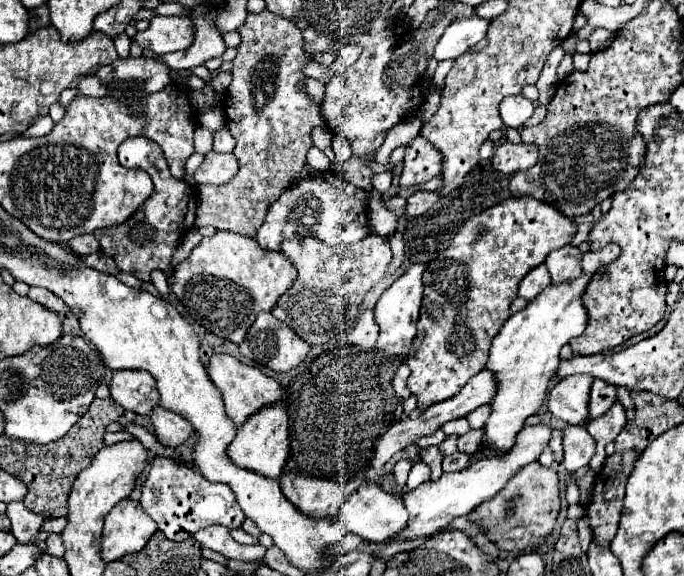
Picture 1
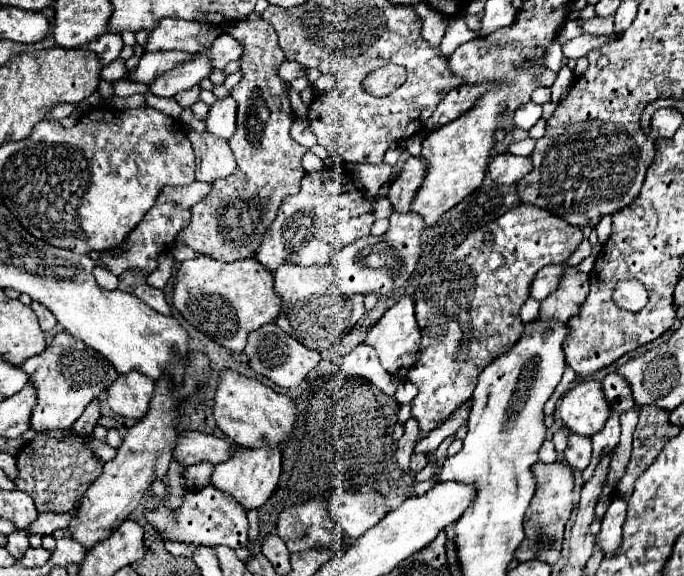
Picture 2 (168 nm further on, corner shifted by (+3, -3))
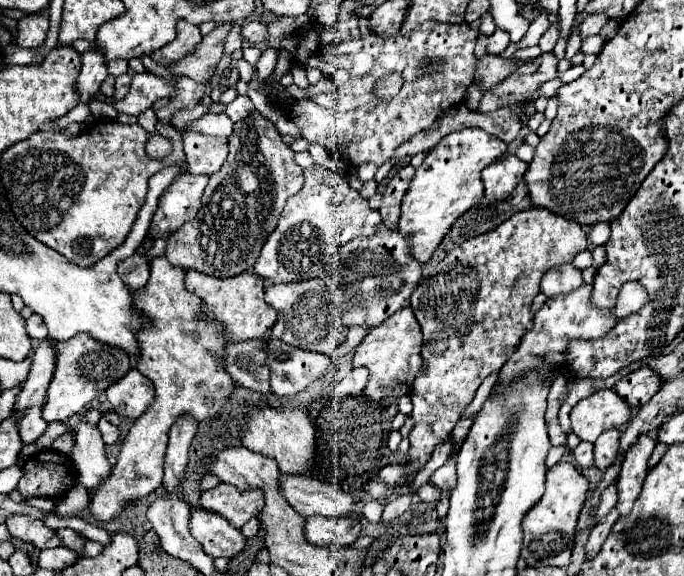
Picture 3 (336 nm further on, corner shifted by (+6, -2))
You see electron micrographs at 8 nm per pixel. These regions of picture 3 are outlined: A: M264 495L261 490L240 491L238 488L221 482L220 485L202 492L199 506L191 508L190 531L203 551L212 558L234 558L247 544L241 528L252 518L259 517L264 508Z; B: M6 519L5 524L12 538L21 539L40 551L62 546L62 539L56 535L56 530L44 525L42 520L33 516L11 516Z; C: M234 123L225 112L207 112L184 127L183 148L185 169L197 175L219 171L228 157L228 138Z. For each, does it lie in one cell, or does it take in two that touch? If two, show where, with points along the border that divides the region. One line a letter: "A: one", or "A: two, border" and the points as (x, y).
A: two, border (199, 506), (219, 514), (231, 526), (240, 530)
B: one
C: two, border (183, 134), (187, 131), (195, 131), (221, 135), (227, 138)

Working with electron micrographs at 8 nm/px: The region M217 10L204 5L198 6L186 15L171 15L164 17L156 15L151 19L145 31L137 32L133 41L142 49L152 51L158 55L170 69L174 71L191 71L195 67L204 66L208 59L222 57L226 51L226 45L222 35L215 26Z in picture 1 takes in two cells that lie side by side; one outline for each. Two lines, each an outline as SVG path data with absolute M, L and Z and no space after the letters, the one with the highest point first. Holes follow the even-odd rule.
M204 5L188 12L195 27L194 44L182 52L161 55L161 58L174 71L191 71L195 67L204 66L208 59L222 57L226 45L222 35L215 26L217 10Z
M189 14L156 15L149 26L145 31L137 32L133 41L159 58L168 53L182 52L194 44L195 27Z

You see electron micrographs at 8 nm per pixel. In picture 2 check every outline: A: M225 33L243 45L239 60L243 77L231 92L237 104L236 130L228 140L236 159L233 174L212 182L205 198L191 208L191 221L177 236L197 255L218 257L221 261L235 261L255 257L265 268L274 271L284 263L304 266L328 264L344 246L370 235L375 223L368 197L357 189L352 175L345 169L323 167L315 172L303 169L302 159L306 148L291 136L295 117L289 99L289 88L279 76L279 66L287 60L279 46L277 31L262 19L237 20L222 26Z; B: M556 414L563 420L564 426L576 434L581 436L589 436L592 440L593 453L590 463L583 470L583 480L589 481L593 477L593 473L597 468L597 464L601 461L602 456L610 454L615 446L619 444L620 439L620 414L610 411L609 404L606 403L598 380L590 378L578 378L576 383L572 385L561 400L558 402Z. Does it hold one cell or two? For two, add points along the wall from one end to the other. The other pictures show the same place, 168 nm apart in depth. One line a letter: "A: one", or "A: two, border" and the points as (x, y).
A: two, border (305, 172), (300, 180), (299, 189), (280, 202), (254, 256)
B: two, border (612, 412), (601, 427), (590, 437)

